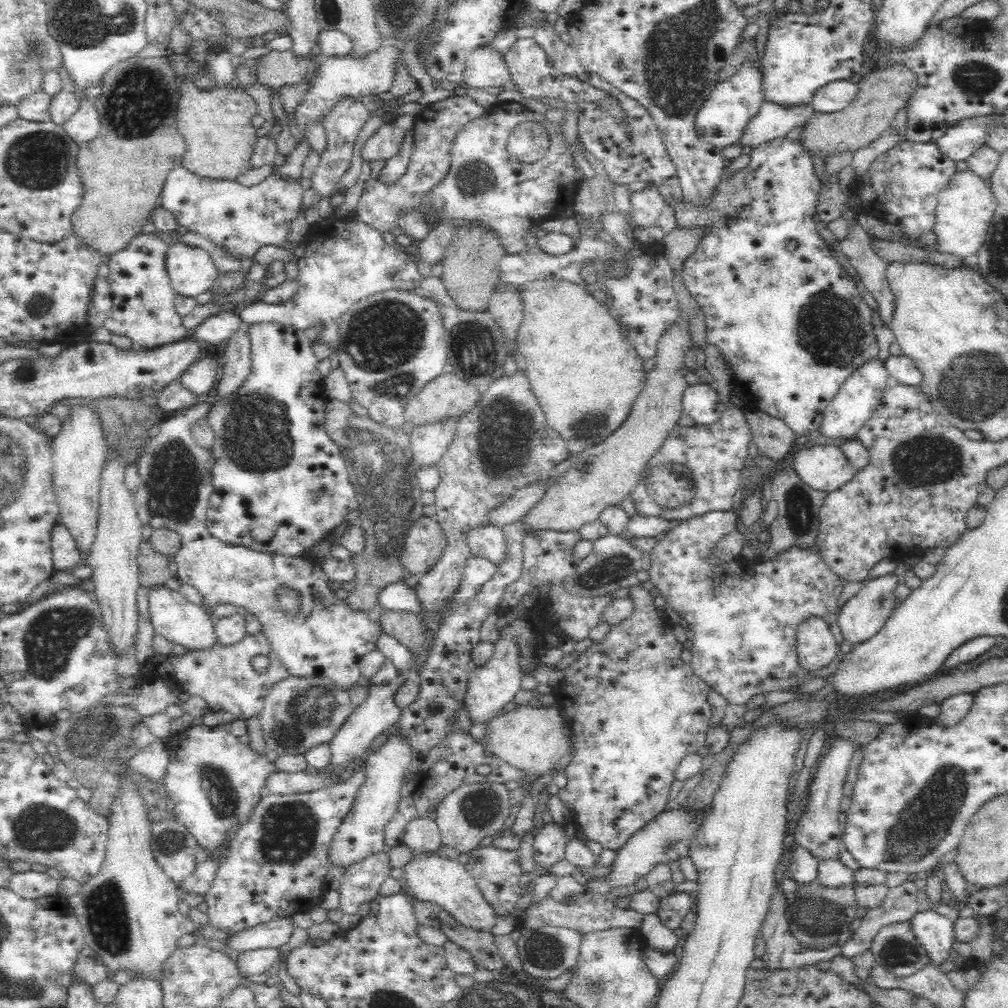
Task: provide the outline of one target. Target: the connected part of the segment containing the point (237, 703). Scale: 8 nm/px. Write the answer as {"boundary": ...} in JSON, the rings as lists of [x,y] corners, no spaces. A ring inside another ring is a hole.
{"boundary":[[[262,630],[254,635],[247,633],[240,642],[231,645],[216,645],[213,649],[187,651],[182,655],[170,654],[168,661],[173,667],[174,678],[182,684],[184,693],[201,697],[210,710],[230,712],[236,719],[242,720],[258,716],[270,688],[290,676],[282,661],[272,651]],[[258,654],[270,660],[268,668],[262,672],[252,668],[252,658]]]}

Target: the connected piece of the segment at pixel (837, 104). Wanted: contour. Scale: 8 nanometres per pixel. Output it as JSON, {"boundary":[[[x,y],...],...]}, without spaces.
{"boundary":[[[836,80],[819,87],[812,97],[812,109],[820,114],[846,109],[858,95],[858,86],[848,80]]]}

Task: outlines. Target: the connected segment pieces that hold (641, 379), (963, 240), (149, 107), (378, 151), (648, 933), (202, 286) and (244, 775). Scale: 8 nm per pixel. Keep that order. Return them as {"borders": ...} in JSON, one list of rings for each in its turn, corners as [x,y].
{"borders":[[[[548,274],[548,276],[540,276],[540,278],[536,278],[536,280],[530,280],[530,282],[522,284],[522,286],[518,288],[518,297],[520,297],[520,301],[522,301],[522,314],[524,318],[517,336],[517,350],[518,353],[526,359],[524,373],[530,381],[532,392],[538,397],[540,406],[546,415],[548,426],[562,437],[571,455],[601,443],[628,418],[634,400],[636,400],[637,396],[642,392],[646,382],[644,366],[642,365],[643,360],[638,357],[634,348],[630,346],[630,343],[624,338],[621,326],[608,312],[607,307],[602,305],[600,301],[594,299],[592,293],[583,286],[562,280],[559,276]]],[[[970,169],[956,172],[938,195],[936,222],[933,226],[937,236],[934,249],[973,261],[978,248],[984,244],[984,236],[987,235],[996,208],[997,201],[988,180],[974,174]]],[[[167,56],[120,60],[102,78],[102,95],[94,102],[99,113],[99,134],[80,146],[77,167],[83,182],[83,202],[72,215],[73,233],[101,255],[122,250],[142,231],[151,211],[157,207],[167,174],[181,165],[186,151],[182,134],[177,130],[175,113],[178,111],[184,78],[177,76]]],[[[403,115],[384,123],[362,146],[362,160],[388,160],[399,154],[403,142],[413,131],[415,121],[414,115]]],[[[657,912],[643,915],[639,930],[647,941],[646,946],[654,950],[670,954],[674,953],[674,948],[678,946],[678,939],[674,931],[662,924]]],[[[180,242],[168,245],[164,266],[174,294],[190,297],[208,292],[219,272],[208,251]]],[[[224,724],[190,725],[168,737],[165,753],[169,755],[169,763],[163,785],[167,799],[174,803],[174,818],[186,826],[201,848],[211,854],[214,854],[214,850],[222,844],[222,840],[227,838],[227,833],[236,824],[242,825],[250,818],[252,810],[262,797],[261,790],[266,786],[269,776],[280,771],[264,754],[257,753],[250,745],[240,742],[237,736],[228,733]]]]}

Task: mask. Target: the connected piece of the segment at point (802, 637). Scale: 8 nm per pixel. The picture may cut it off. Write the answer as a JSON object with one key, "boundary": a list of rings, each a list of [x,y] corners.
{"boundary":[[[808,617],[796,628],[795,650],[799,666],[810,673],[826,667],[840,654],[822,617]]]}

